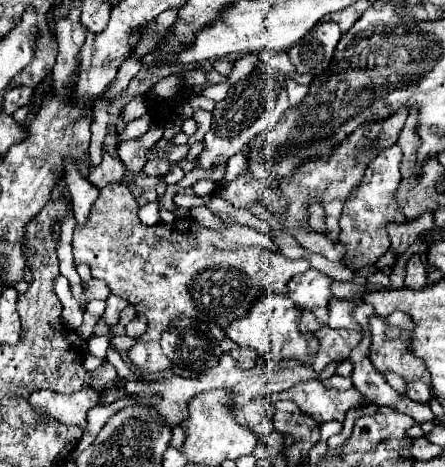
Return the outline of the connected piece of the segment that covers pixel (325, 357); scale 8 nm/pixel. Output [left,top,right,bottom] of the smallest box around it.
[300,313,362,377]

